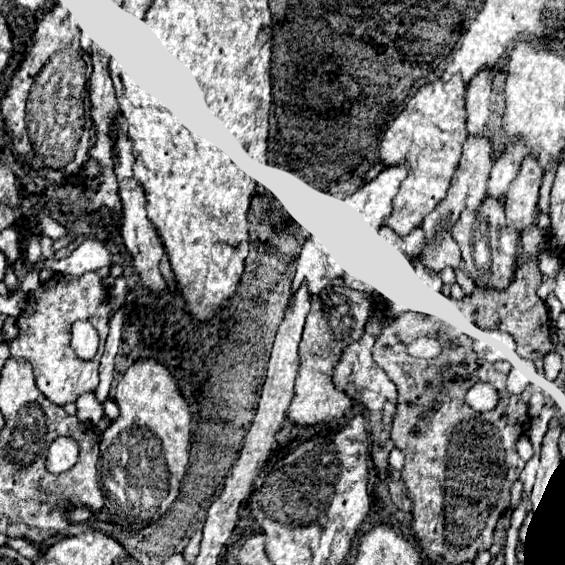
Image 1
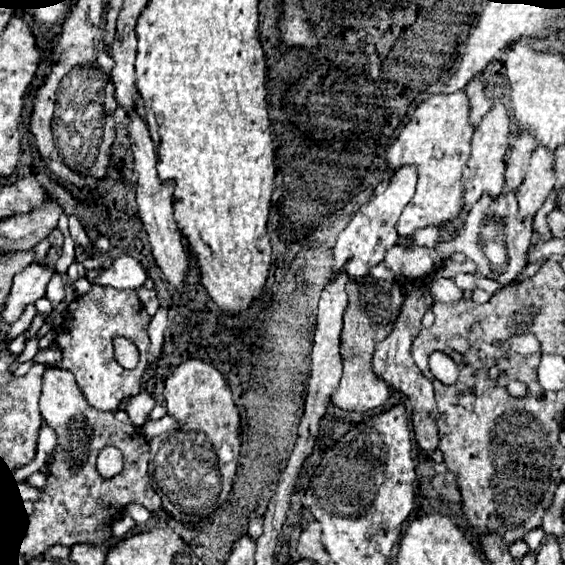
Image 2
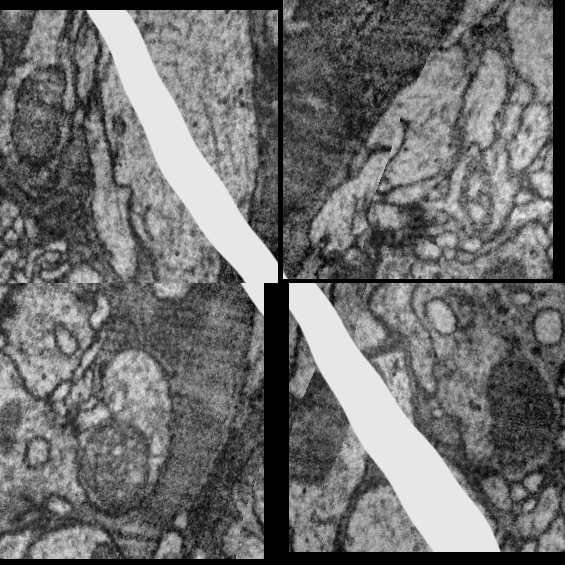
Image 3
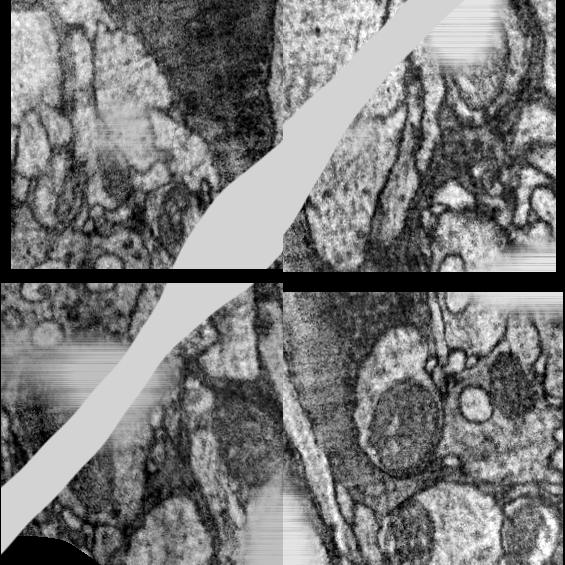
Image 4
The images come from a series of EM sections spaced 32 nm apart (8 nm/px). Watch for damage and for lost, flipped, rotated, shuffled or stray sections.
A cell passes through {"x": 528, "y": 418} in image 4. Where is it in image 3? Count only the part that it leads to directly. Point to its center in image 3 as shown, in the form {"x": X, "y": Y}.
{"x": 7, "y": 488}

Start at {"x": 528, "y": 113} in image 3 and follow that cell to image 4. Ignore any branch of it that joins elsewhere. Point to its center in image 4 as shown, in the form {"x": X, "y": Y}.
{"x": 34, "y": 156}

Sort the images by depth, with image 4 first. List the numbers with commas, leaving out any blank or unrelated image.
4, 1, 2, 3

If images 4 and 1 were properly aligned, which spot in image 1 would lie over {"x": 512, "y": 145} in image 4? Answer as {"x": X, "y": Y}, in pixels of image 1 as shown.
{"x": 22, "y": 210}

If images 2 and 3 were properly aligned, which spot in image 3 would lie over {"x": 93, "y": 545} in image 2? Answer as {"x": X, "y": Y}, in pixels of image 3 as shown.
{"x": 13, "y": 539}

